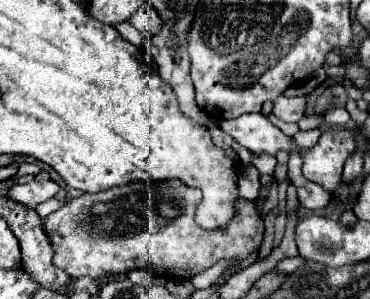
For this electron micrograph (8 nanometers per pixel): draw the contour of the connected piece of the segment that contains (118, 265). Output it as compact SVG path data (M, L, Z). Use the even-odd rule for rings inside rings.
M177 179L159 183L129 183L101 193L83 193L69 199L61 209L43 219L43 229L53 245L53 263L71 277L101 277L107 273L127 273L133 269L153 269L161 277L191 279L213 267L221 259L245 259L263 239L263 219L257 217L251 201L239 199L237 213L223 231L205 231L195 225L195 209L201 201L201 191L177 183Z

